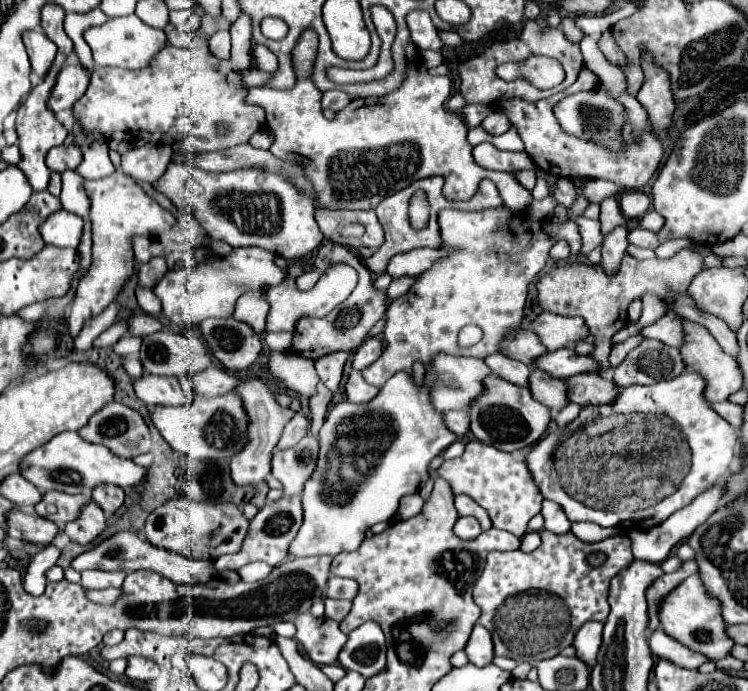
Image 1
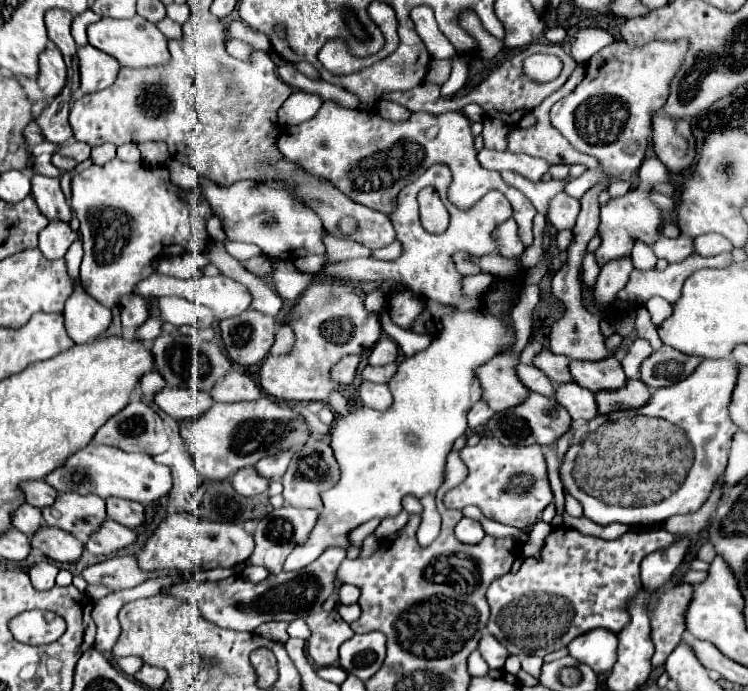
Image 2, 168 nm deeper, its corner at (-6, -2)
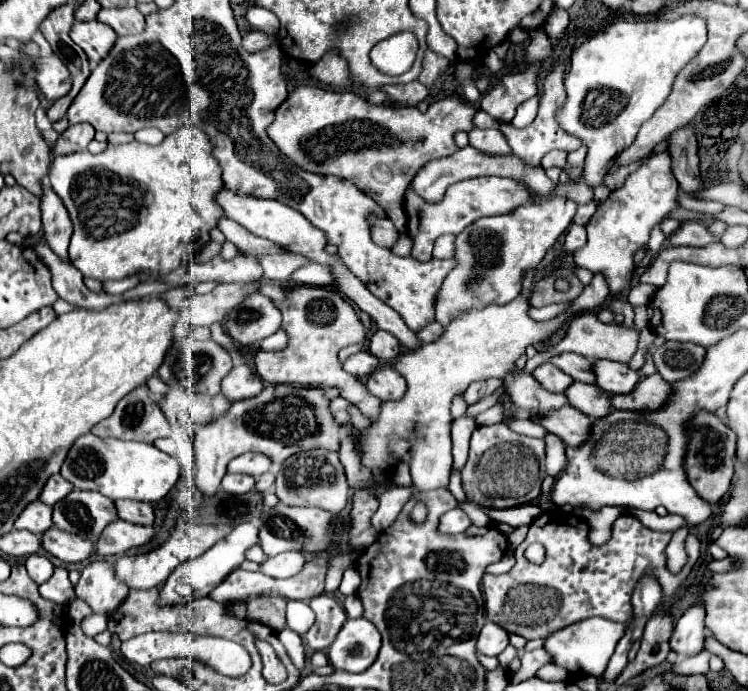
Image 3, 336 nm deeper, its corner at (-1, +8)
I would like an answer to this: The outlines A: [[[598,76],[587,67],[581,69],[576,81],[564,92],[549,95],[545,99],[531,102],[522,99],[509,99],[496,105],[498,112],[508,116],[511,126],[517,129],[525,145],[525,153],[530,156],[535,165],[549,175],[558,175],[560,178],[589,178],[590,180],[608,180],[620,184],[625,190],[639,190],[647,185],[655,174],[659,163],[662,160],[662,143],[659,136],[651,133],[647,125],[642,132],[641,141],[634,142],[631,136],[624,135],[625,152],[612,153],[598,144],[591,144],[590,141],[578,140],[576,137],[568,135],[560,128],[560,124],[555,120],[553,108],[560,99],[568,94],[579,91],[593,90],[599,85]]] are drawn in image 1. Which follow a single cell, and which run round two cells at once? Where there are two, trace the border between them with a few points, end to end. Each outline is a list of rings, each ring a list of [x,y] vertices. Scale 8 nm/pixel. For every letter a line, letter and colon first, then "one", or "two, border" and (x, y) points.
A: one

